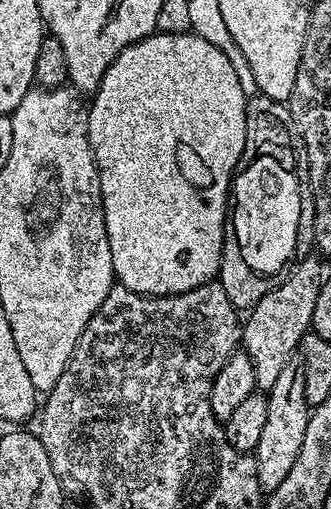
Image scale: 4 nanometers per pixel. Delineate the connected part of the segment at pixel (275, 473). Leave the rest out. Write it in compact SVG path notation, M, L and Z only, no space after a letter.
M301 362L286 363L276 385L268 389L268 418L258 447L252 452L263 492L274 491L276 485L280 485L284 477L288 477L288 472L296 461L296 453L300 453L300 444L304 442L304 429L308 429L308 417L311 410L304 397L304 369Z

